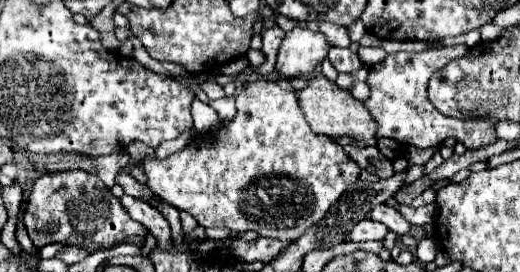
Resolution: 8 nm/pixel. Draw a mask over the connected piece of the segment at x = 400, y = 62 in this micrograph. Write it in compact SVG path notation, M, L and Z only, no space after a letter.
M453 46L453 48L427 48L423 52L397 52L389 54L383 62L369 68L367 84L371 88L371 98L365 102L365 108L379 124L381 138L399 140L405 146L417 148L435 148L445 138L457 138L463 142L465 148L483 148L493 144L495 138L495 124L487 118L471 118L471 120L457 120L441 116L441 112L429 102L427 98L427 84L433 72L449 64L451 60L465 56L467 46Z

